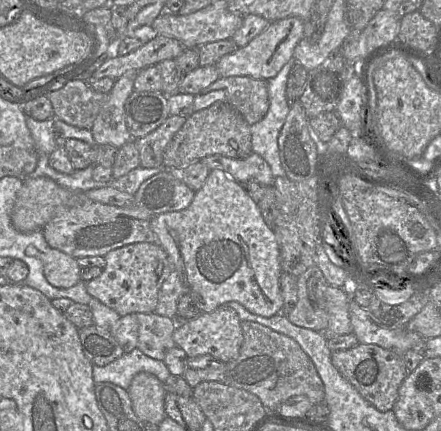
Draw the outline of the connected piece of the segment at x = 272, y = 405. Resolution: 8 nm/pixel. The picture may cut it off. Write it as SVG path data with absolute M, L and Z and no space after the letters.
M242 321L243 344L238 357L227 364L225 384L256 395L268 415L282 415L279 406L293 396L306 396L314 404L325 403L324 384L310 357L292 338L253 321Z

